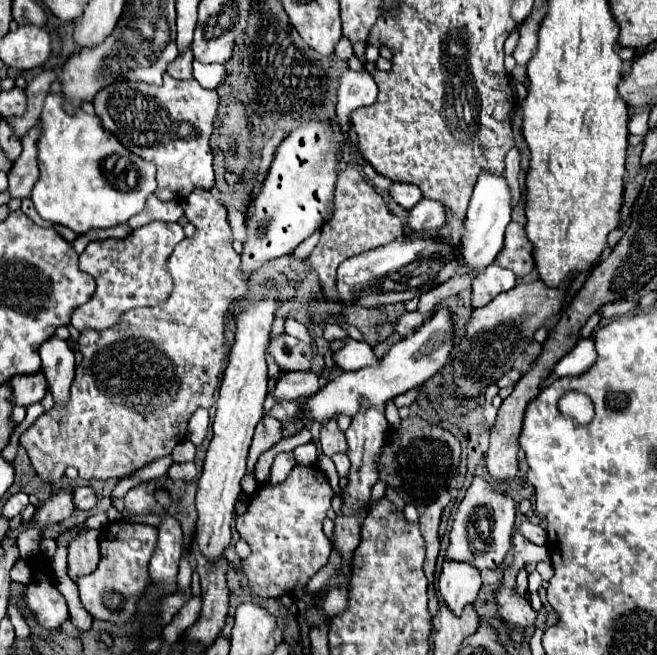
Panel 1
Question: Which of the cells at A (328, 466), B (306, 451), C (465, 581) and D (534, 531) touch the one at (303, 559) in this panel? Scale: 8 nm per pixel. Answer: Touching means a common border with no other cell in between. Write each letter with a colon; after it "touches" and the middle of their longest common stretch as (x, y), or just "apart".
A: touches (324, 475)
B: touches (306, 465)
C: apart
D: apart

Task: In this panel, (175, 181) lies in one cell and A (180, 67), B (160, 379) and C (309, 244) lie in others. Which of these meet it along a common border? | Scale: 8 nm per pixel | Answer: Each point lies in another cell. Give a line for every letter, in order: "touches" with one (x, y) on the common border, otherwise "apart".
A: touches (178, 79)
B: touches (195, 189)
C: apart

